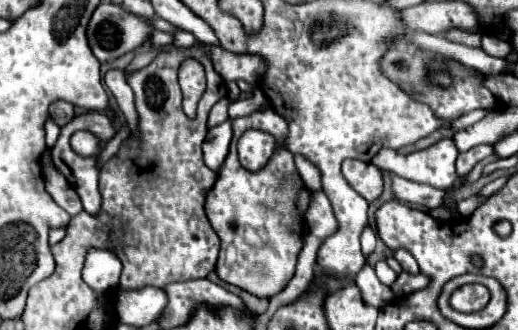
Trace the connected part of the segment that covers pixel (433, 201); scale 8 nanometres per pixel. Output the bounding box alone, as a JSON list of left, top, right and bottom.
[392,176,444,208]

